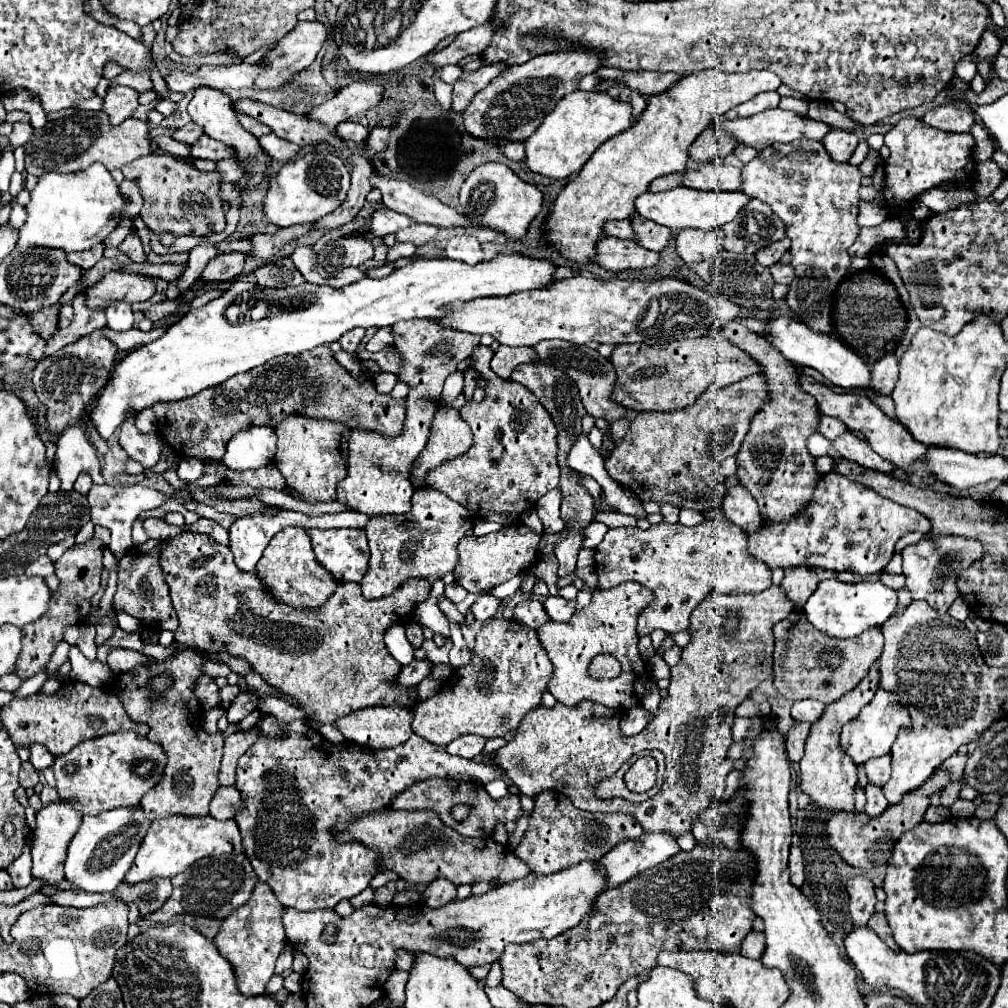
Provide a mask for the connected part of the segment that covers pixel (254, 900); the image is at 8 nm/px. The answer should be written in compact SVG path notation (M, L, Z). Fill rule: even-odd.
M259 882L249 902L243 908L229 914L223 920L219 934L215 936L215 944L221 950L221 956L225 956L235 968L239 990L245 996L265 994L265 986L271 980L273 970L275 970L275 960L279 952L287 946L285 930L281 924L281 914L283 914L283 906L279 904L277 896L273 896L269 886Z

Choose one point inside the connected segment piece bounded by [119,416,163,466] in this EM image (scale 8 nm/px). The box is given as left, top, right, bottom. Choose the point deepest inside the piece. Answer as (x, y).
(146, 448)

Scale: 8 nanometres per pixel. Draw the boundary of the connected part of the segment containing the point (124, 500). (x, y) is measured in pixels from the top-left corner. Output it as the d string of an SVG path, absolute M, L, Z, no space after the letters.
M93 484L93 488L89 490L87 494L87 500L89 500L89 506L91 506L91 520L93 524L99 524L99 526L105 526L111 530L111 544L109 544L109 550L111 554L119 560L121 556L125 556L125 552L133 546L131 542L131 524L137 520L137 516L141 512L147 512L147 510L153 510L153 508L159 508L161 504L165 502L177 502L177 504L191 504L193 498L191 498L191 490L193 486L189 484L187 488L181 488L177 490L175 494L167 496L165 492L159 492L155 488L147 488L147 486L141 486L141 484L135 484L135 486L123 486L123 484Z

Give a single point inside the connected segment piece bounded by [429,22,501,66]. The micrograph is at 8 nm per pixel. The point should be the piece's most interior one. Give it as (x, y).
(477, 39)

